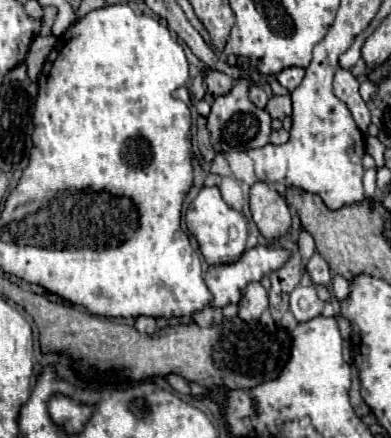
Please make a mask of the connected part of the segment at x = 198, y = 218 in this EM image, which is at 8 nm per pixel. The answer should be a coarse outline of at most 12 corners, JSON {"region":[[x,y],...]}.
{"region":[[204,186],[186,226],[210,266],[246,250],[248,224]]}

